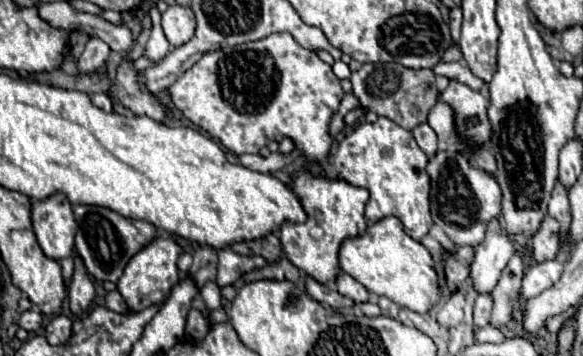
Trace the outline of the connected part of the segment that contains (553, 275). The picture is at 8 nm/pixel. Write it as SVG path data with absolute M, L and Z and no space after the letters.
M548 260L548 262L526 268L524 280L522 280L522 290L520 290L522 300L534 298L536 294L542 294L550 286L554 286L562 276L562 268L564 266L558 260Z

